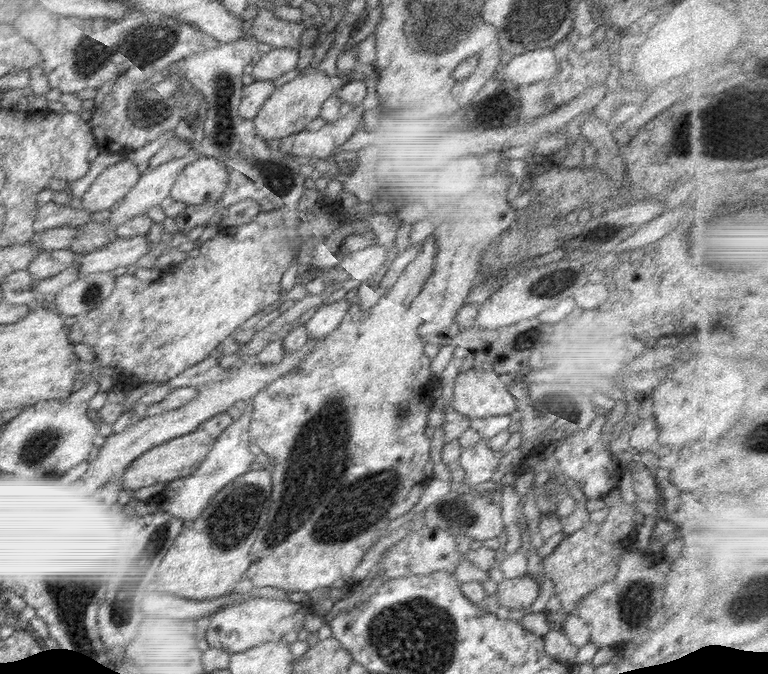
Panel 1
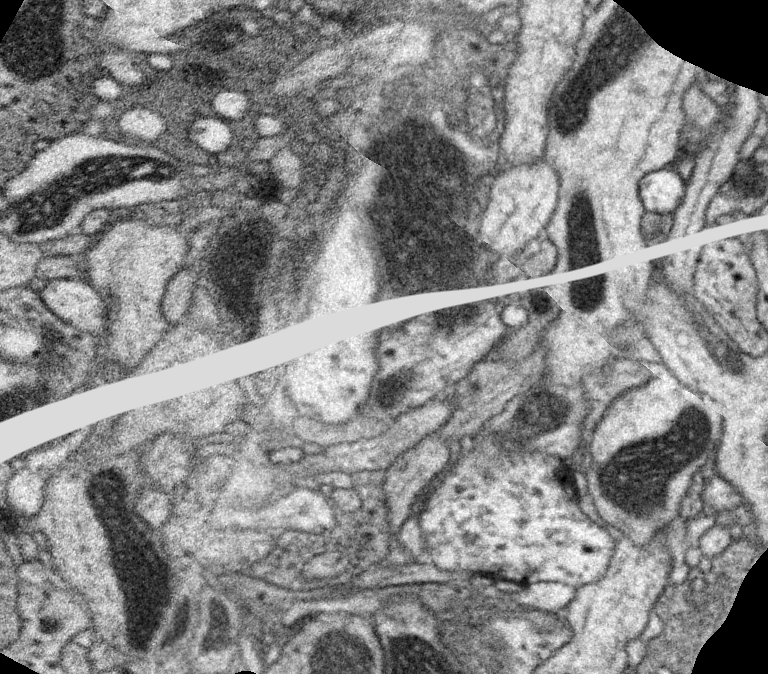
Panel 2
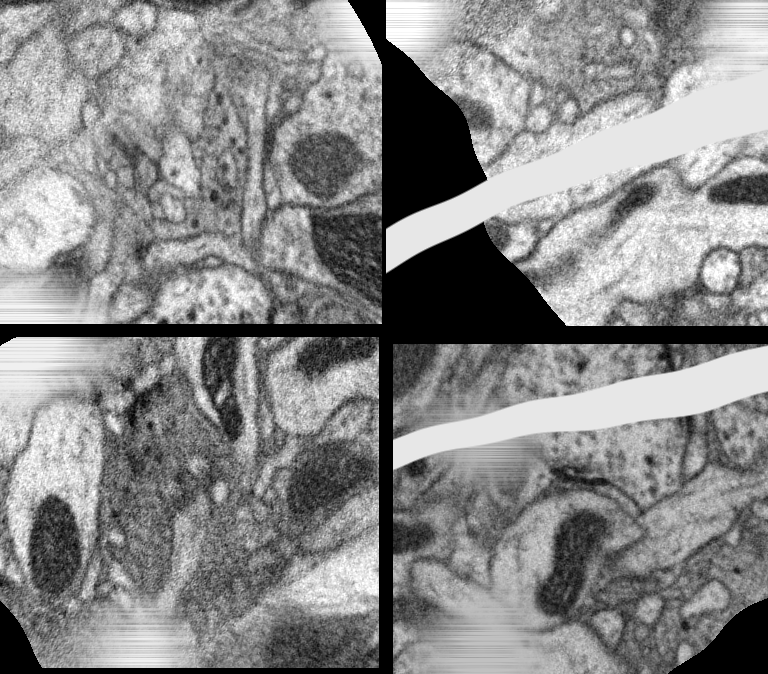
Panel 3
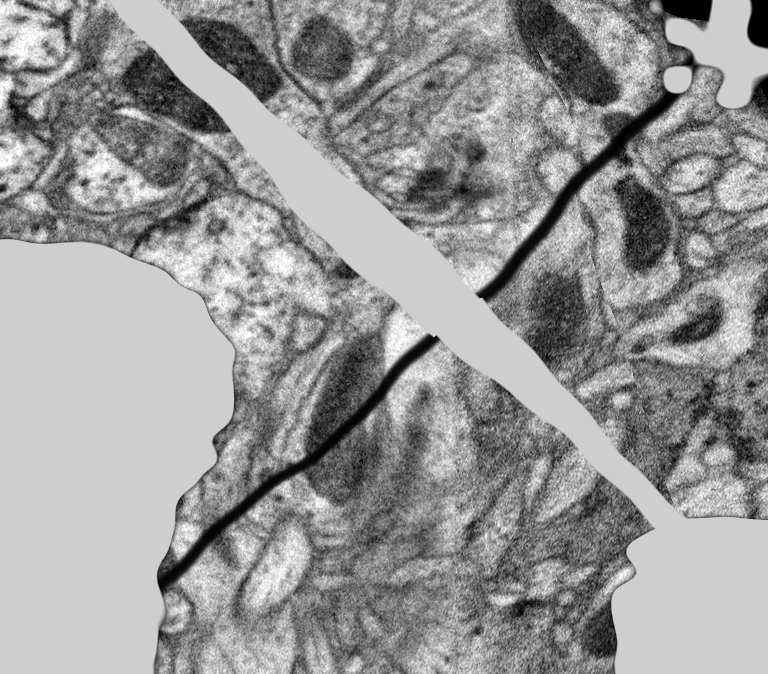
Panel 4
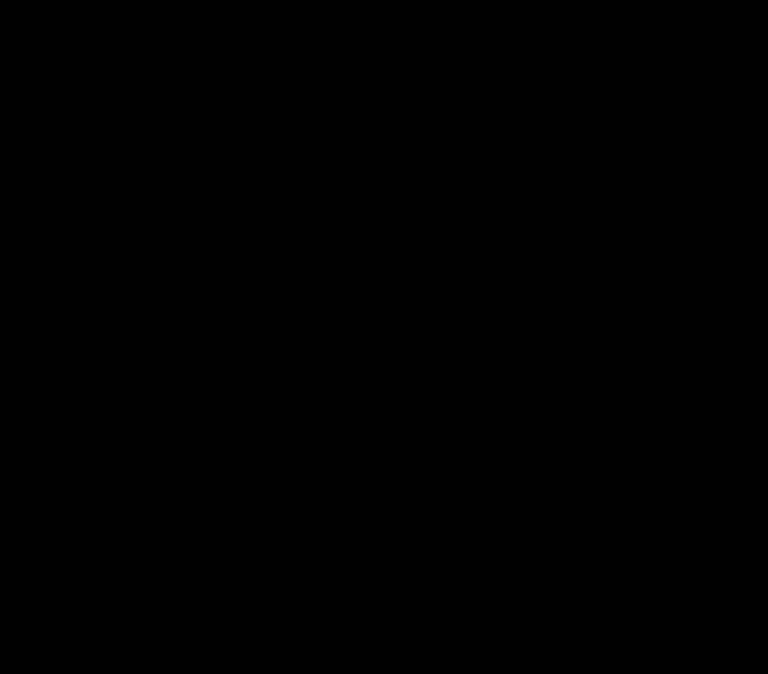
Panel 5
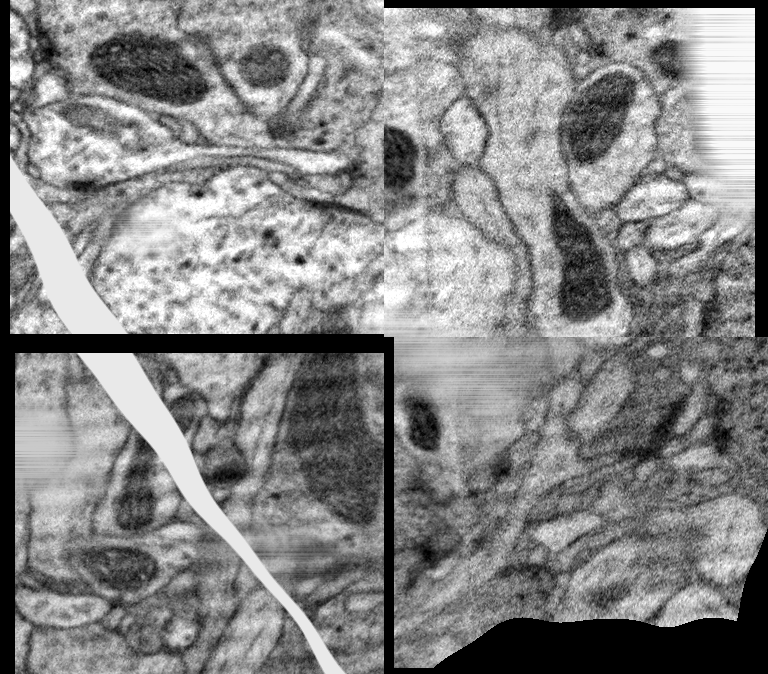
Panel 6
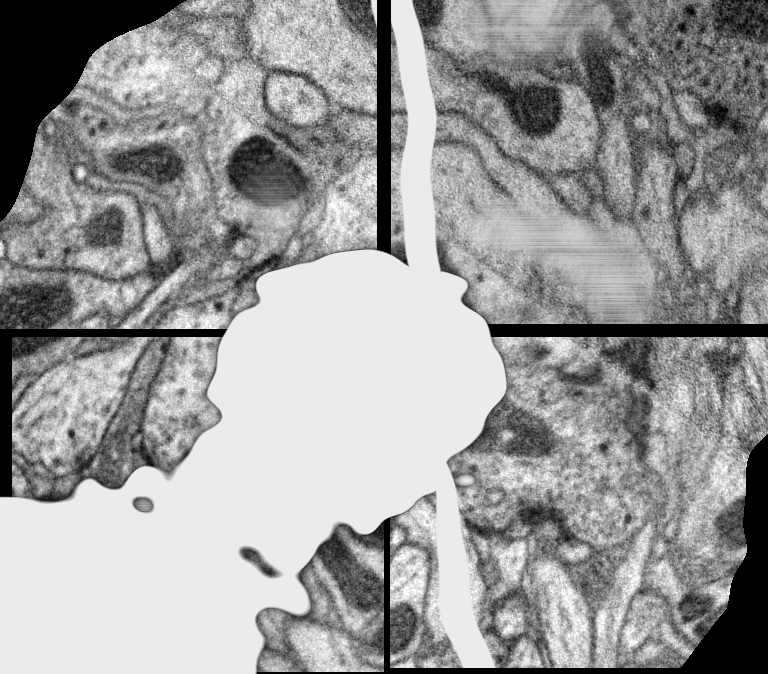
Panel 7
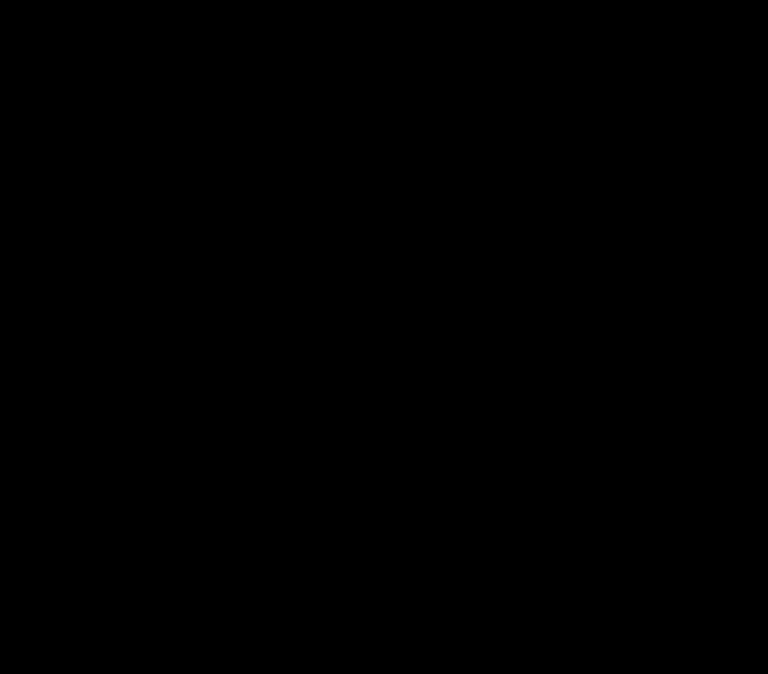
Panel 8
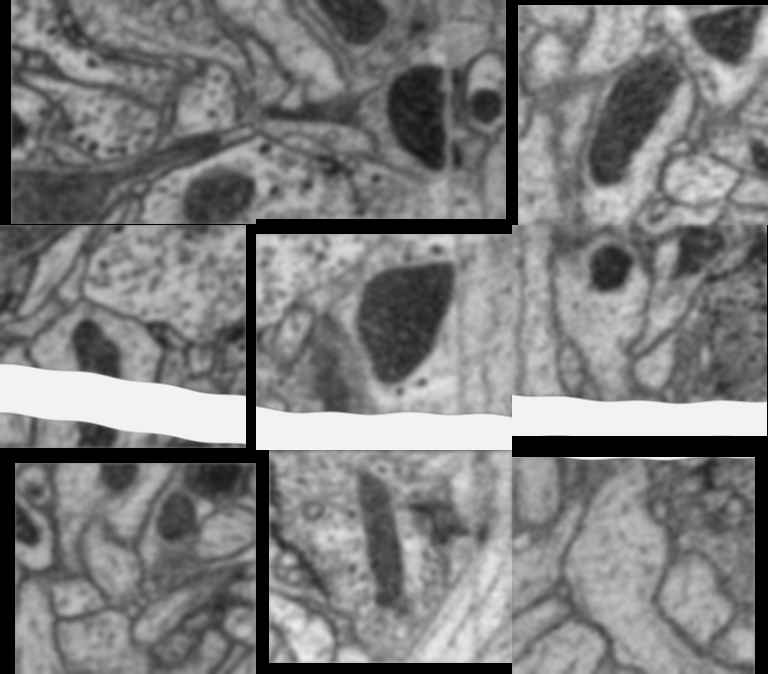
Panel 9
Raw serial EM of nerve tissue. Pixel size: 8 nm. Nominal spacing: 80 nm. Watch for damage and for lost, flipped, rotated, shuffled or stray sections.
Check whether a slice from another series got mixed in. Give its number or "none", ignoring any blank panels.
1

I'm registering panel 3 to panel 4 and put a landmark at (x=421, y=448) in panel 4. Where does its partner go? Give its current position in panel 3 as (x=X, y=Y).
(x=304, y=616)

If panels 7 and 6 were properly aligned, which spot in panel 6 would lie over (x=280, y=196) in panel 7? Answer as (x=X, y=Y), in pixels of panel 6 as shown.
(x=385, y=188)

